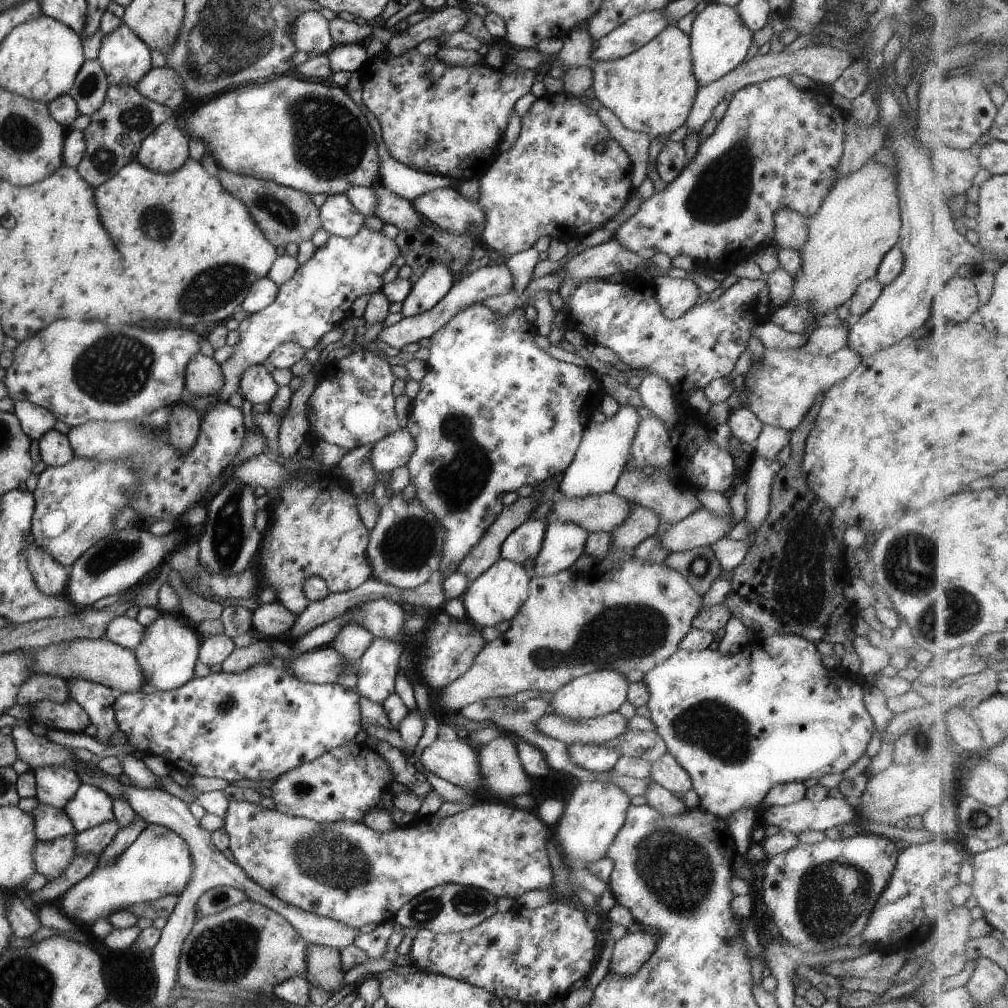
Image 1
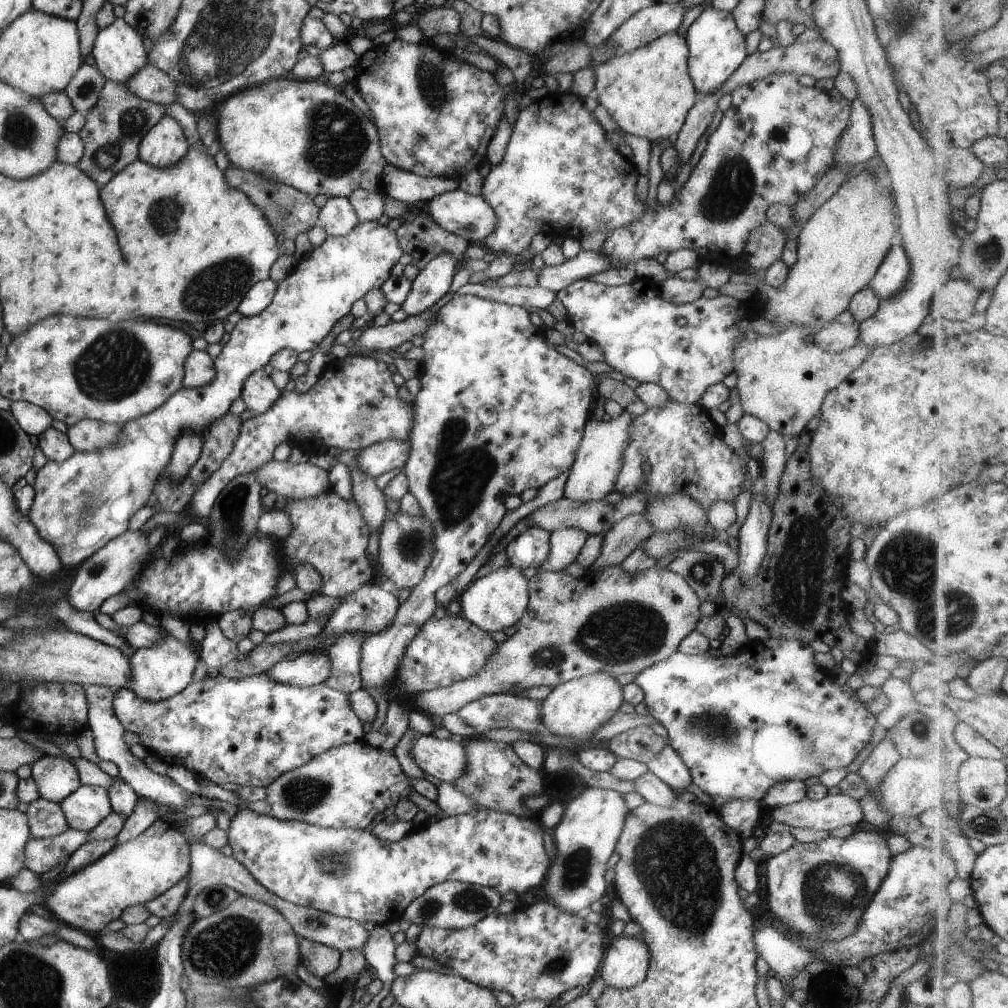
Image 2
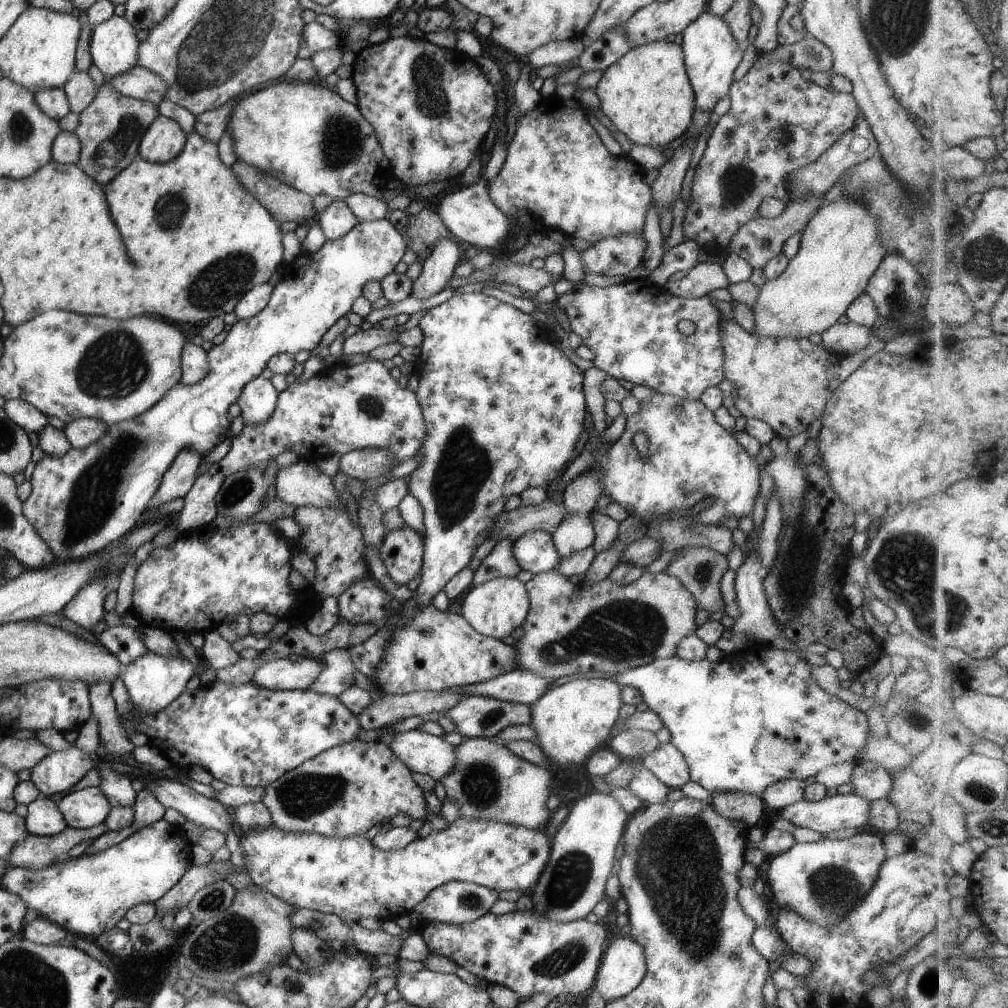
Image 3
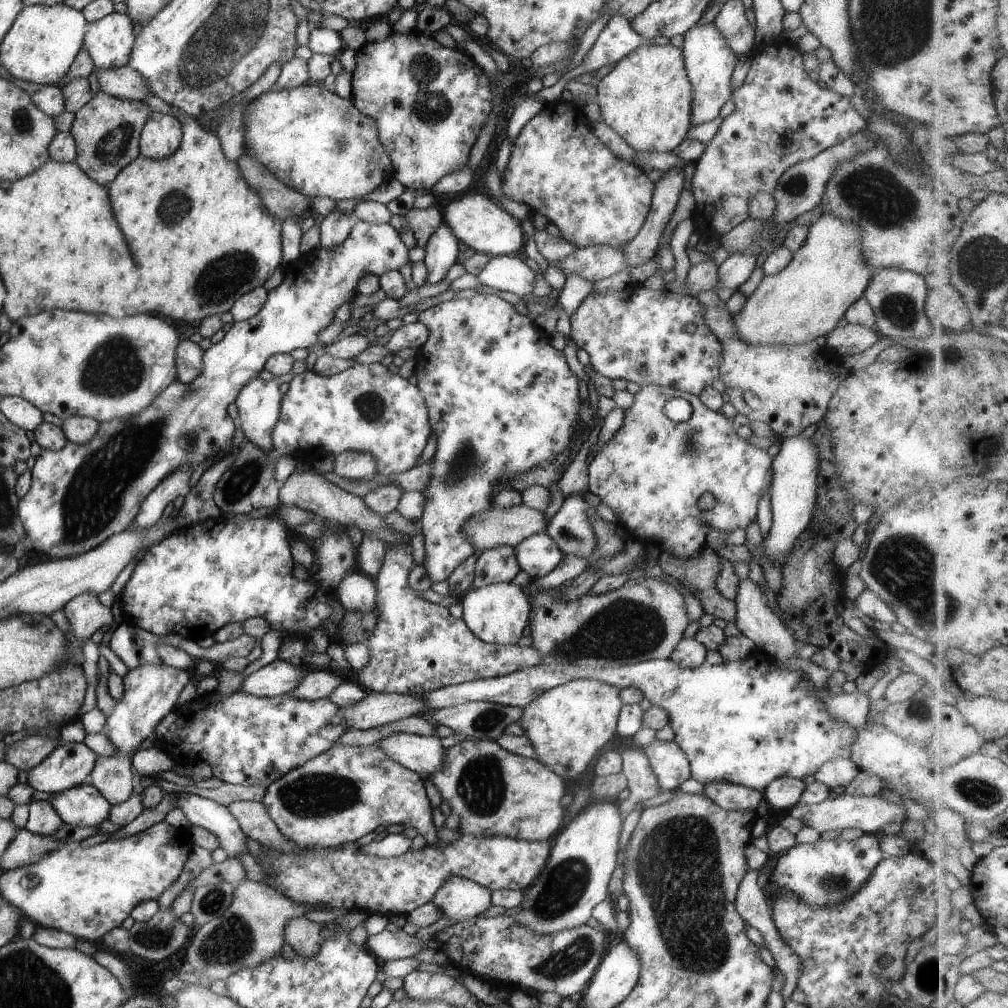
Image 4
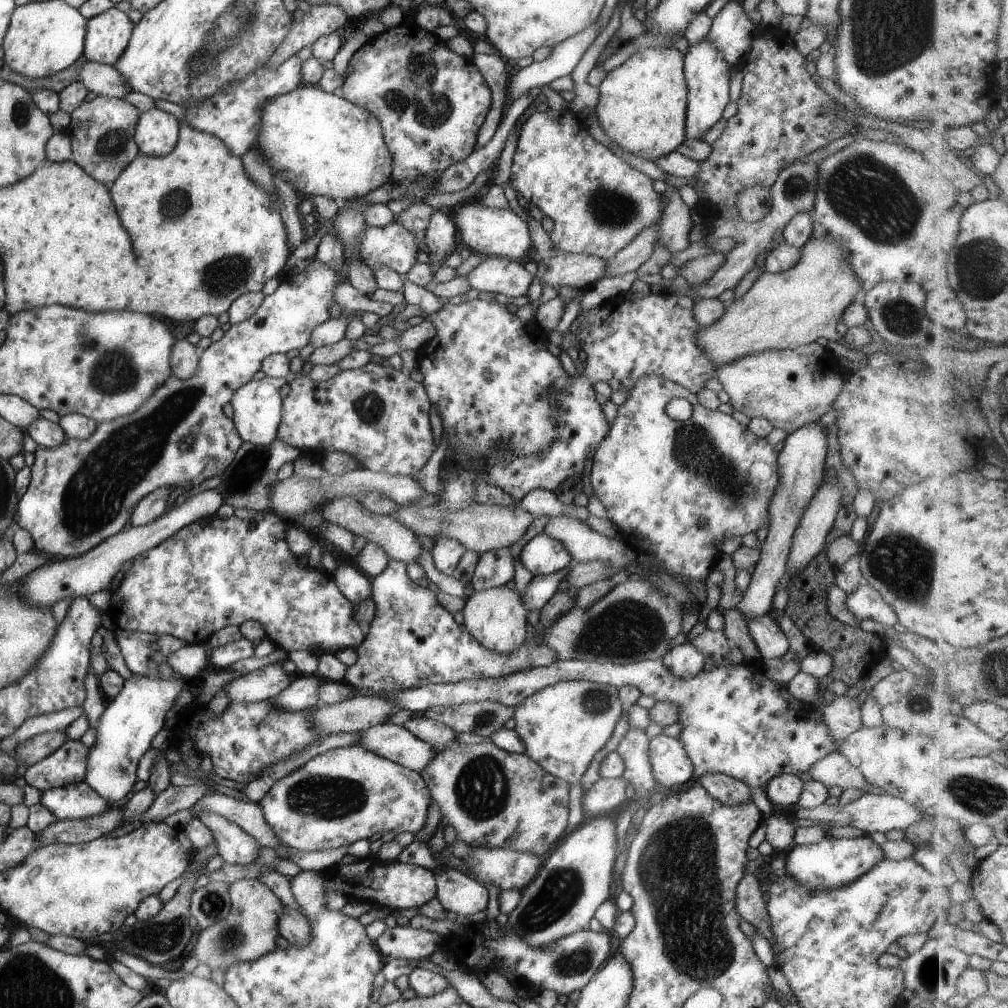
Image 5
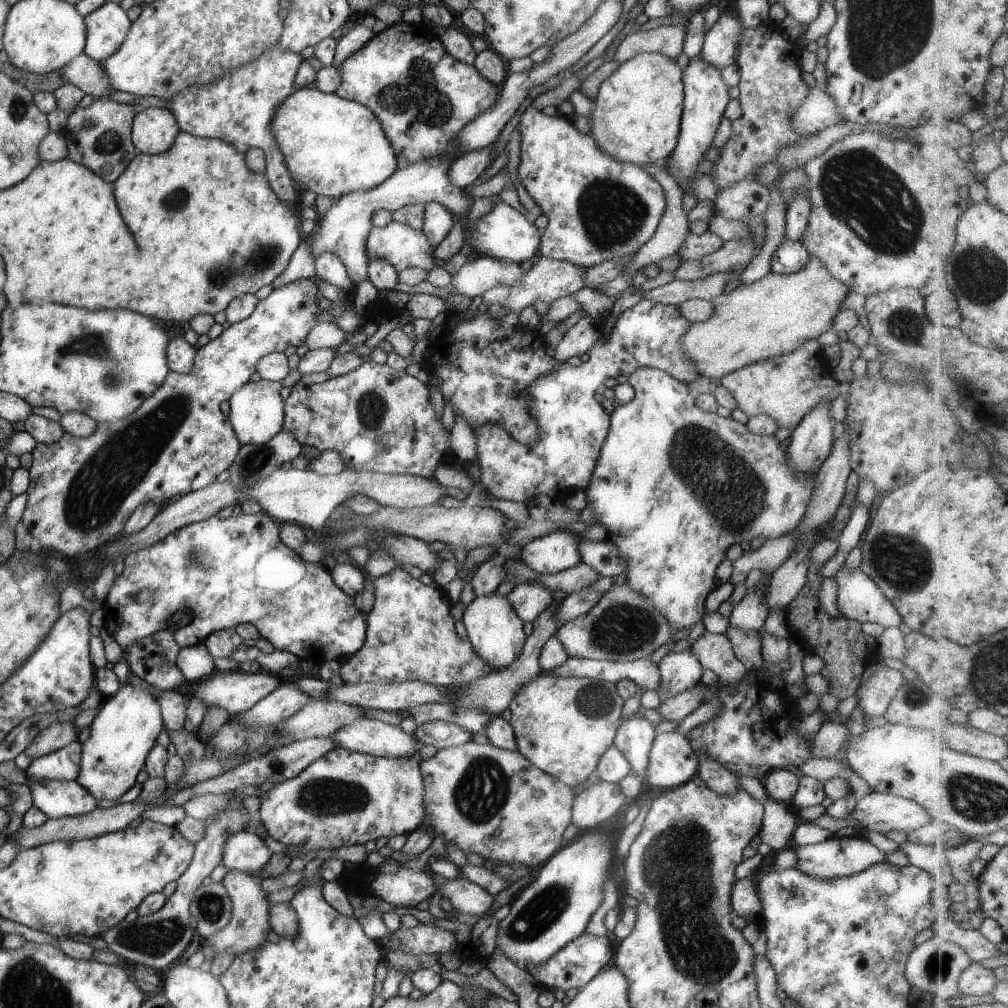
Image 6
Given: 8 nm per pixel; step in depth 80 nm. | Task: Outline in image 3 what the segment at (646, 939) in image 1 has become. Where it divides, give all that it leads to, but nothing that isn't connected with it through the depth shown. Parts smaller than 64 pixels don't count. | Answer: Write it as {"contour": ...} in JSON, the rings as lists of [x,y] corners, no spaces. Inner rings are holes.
{"contour":[[[629,936],[617,938],[603,952],[592,987],[605,1002],[633,990],[646,971],[641,946]]]}

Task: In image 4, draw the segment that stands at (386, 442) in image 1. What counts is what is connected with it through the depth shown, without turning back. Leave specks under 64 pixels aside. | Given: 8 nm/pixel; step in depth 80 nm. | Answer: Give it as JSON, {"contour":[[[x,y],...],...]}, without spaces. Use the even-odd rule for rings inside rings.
{"contour":[[[343,451],[334,456],[332,472],[351,480],[371,479],[376,474],[376,462],[369,453]]]}

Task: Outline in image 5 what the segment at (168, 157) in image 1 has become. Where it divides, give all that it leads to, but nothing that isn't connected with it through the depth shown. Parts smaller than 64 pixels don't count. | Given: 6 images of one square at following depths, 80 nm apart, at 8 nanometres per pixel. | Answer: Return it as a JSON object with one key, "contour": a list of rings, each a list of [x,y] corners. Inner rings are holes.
{"contour":[[[157,107],[142,111],[133,133],[138,152],[152,157],[169,154],[177,142],[177,121],[175,116]]]}

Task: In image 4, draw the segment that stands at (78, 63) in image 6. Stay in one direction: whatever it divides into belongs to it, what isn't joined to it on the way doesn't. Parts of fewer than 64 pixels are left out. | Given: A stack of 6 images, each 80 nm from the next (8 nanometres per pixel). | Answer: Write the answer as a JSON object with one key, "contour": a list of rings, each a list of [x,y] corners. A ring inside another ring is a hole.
{"contour":[[[127,65],[112,69],[94,68],[92,72],[95,72],[95,76],[97,76],[99,89],[109,96],[141,101],[149,95],[153,95],[144,78]]]}

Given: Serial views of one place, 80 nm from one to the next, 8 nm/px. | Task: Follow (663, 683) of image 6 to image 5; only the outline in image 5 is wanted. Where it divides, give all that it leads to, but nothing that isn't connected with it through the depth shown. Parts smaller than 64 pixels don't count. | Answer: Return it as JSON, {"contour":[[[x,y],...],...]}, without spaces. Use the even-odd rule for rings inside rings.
{"contour":[[[686,641],[673,645],[660,661],[672,676],[688,679],[702,670],[704,659],[703,653],[692,642]]]}

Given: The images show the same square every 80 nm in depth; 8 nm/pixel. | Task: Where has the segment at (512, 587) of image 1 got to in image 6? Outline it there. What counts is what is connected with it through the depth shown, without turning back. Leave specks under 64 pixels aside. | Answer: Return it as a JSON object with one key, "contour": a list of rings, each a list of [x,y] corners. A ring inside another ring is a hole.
{"contour":[[[494,592],[476,596],[464,608],[461,622],[463,622],[466,637],[478,657],[487,661],[494,670],[504,669],[521,654],[526,634],[523,621],[518,617],[507,597]]]}

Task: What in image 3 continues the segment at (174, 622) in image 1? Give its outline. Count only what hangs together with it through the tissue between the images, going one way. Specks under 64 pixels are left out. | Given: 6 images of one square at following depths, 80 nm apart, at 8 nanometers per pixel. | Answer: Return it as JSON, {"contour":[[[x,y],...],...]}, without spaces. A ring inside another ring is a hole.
{"contour":[[[145,651],[142,655],[135,657],[133,662],[126,664],[120,679],[126,688],[129,700],[134,710],[127,717],[119,717],[122,727],[126,730],[126,738],[133,732],[138,732],[134,724],[141,717],[154,715],[158,710],[167,706],[173,698],[185,689],[185,684],[196,672],[195,668],[182,655],[160,655],[151,651]]]}

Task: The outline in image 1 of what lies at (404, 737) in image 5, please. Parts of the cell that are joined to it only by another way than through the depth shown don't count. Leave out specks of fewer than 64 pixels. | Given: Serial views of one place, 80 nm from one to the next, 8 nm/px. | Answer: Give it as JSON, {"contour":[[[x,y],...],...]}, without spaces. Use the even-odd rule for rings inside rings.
{"contour":[[[435,739],[425,747],[419,760],[425,770],[474,794],[482,784],[476,752],[465,742]]]}

